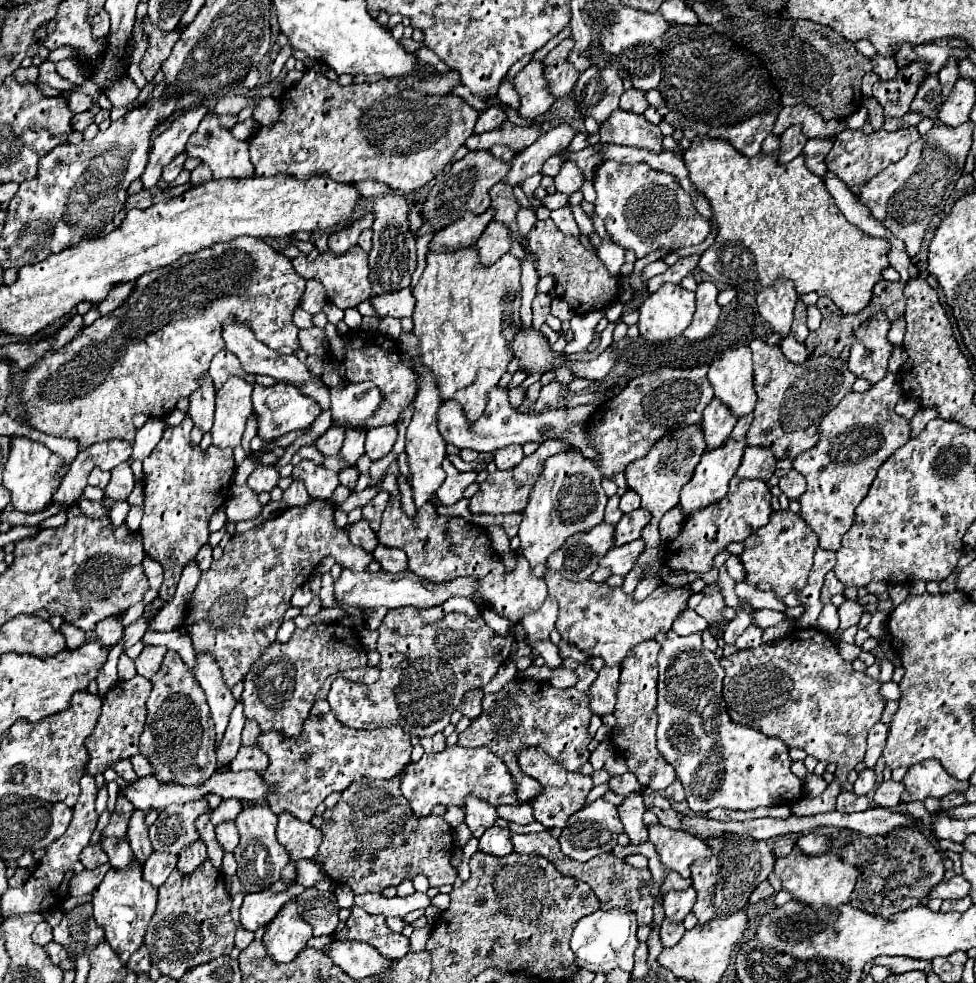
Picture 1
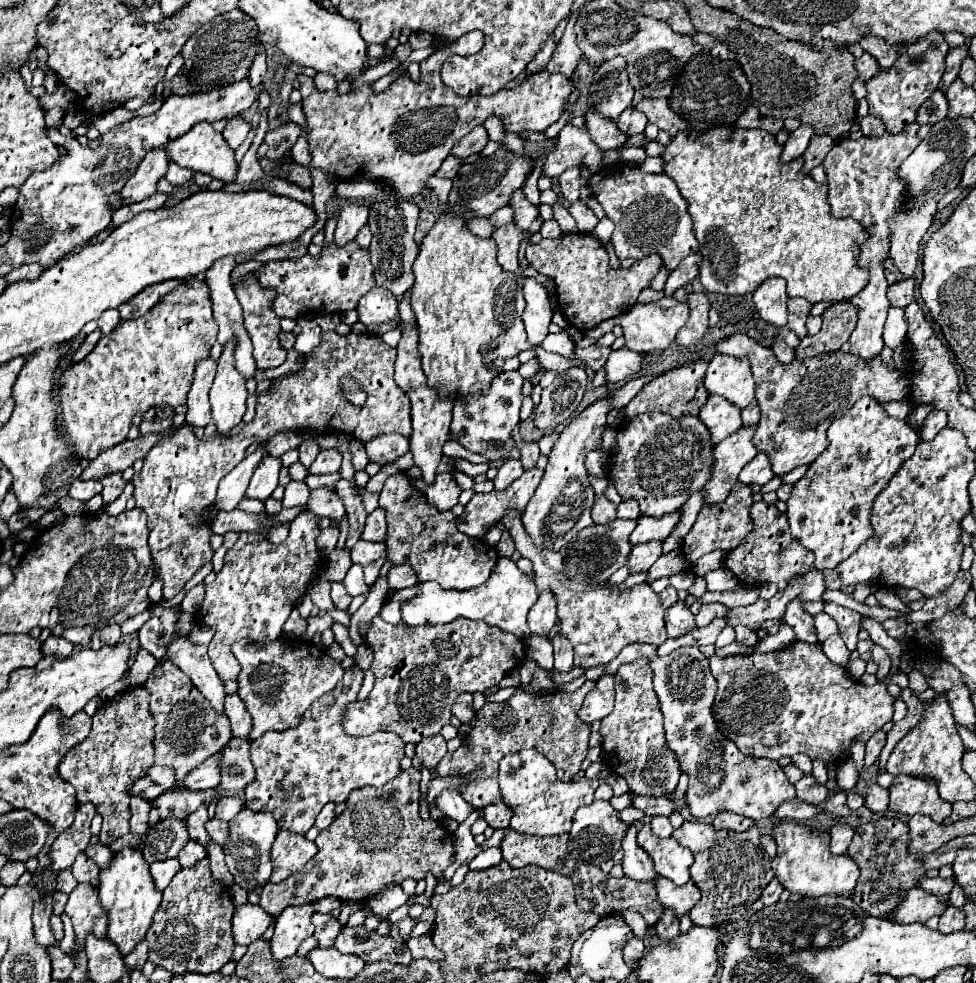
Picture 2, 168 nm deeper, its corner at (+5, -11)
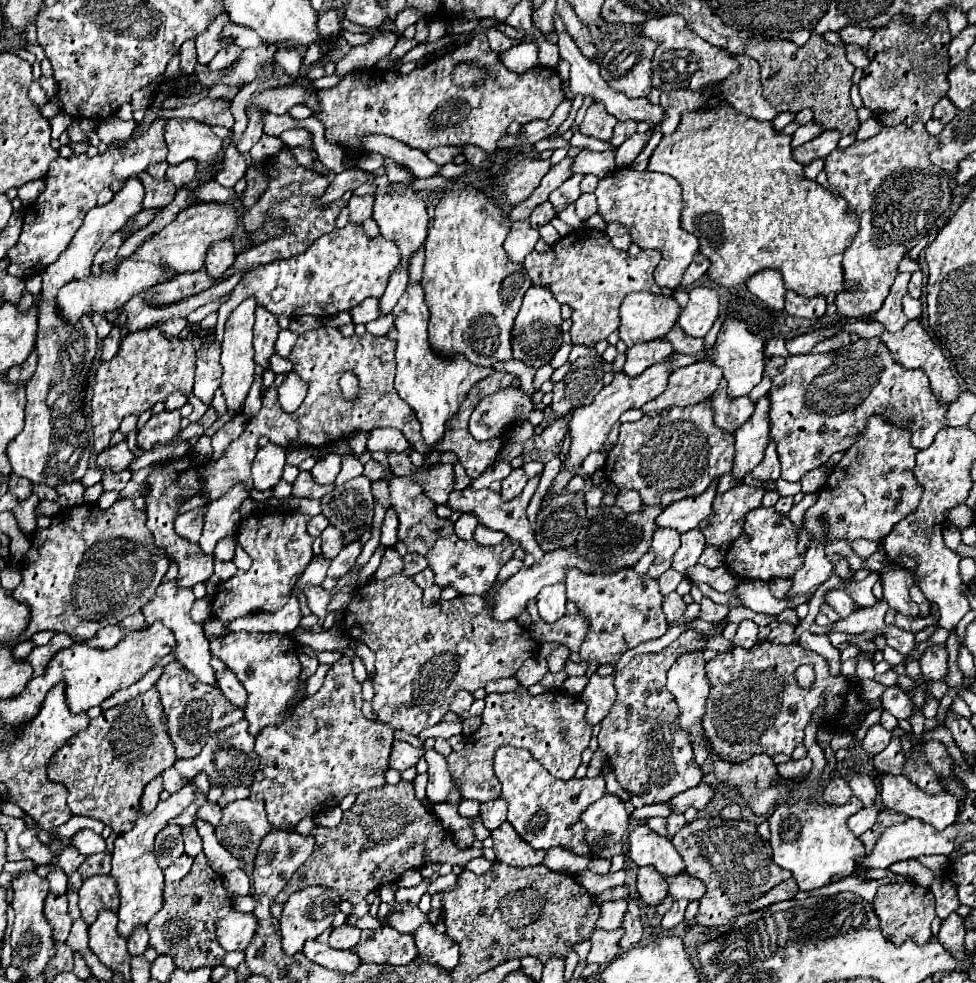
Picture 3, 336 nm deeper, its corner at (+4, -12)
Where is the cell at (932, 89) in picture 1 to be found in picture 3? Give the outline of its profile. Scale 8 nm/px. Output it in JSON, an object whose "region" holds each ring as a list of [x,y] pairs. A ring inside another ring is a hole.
{"region":[[[944,96],[936,106],[934,106],[934,112],[932,112],[932,118],[936,118],[936,120],[940,120],[942,124],[946,124],[946,122],[950,122],[954,116],[956,116],[956,108],[954,108],[954,104]]]}

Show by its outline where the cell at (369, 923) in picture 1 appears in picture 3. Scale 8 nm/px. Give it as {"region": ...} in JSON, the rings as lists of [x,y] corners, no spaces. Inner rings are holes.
{"region":[[[390,926],[376,930],[362,930],[360,942],[352,948],[362,962],[378,964],[408,964],[416,958],[414,938],[410,934],[400,934]]]}

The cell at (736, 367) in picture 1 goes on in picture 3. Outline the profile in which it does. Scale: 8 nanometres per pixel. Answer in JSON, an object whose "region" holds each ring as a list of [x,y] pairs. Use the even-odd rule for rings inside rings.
{"region":[[[726,320],[718,332],[718,344],[712,356],[712,362],[724,370],[724,378],[728,382],[728,396],[738,398],[752,392],[752,388],[762,380],[762,364],[764,364],[764,340],[750,334],[746,324],[740,320]]]}

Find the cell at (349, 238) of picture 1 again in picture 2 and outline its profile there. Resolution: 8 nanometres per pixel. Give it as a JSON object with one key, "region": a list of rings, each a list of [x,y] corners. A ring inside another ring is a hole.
{"region":[[[367,201],[347,203],[341,209],[341,215],[339,215],[339,221],[337,221],[335,243],[339,247],[343,247],[349,241],[353,241],[355,235],[359,233],[359,229],[367,223],[367,217],[369,217],[369,203]]]}

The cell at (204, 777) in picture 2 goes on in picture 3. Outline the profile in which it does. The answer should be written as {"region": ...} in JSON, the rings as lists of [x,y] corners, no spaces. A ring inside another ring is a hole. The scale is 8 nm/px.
{"region":[[[192,780],[182,786],[182,790],[170,794],[168,800],[158,802],[152,814],[144,816],[138,814],[138,820],[130,832],[124,832],[114,842],[112,852],[112,872],[110,876],[116,880],[118,886],[118,898],[120,898],[120,910],[118,910],[118,934],[122,938],[128,938],[138,926],[146,926],[150,918],[162,908],[162,886],[164,876],[154,856],[154,838],[156,834],[166,826],[166,822],[174,816],[178,816],[192,800],[194,800],[194,784]]]}

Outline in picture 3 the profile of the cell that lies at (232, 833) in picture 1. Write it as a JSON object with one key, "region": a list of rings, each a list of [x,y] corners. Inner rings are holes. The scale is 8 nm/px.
{"region":[[[206,802],[206,804],[198,810],[198,818],[202,818],[204,822],[208,822],[208,824],[212,824],[212,826],[216,828],[218,822],[220,822],[220,818],[222,818],[222,808],[220,808],[218,804]]]}

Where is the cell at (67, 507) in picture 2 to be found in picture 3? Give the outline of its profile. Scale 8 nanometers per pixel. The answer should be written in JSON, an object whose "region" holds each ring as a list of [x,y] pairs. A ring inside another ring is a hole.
{"region":[[[38,484],[38,486],[34,486],[32,488],[32,492],[40,498],[40,500],[58,500],[60,496],[58,496],[58,492],[54,490],[54,488],[50,488],[50,486],[46,486],[46,484]]]}

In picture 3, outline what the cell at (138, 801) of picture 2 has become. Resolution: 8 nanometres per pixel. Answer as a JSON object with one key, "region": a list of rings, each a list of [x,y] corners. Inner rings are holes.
{"region":[[[154,778],[146,788],[144,788],[144,794],[140,798],[140,812],[142,814],[150,814],[158,800],[160,800],[160,792],[162,792],[162,780],[160,778]]]}

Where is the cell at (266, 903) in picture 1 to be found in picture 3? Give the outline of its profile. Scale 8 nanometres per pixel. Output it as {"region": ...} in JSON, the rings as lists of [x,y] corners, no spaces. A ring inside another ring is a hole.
{"region":[[[232,910],[226,920],[218,922],[218,940],[226,952],[246,950],[250,940],[254,938],[258,928],[258,920],[254,914],[244,914]]]}

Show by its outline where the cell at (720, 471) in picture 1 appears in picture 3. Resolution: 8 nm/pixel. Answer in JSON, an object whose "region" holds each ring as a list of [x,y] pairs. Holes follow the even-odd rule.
{"region":[[[762,396],[762,400],[756,402],[754,414],[748,422],[744,422],[734,432],[734,466],[732,476],[734,482],[742,482],[742,478],[758,464],[762,462],[764,448],[770,442],[768,440],[770,422],[768,422],[768,396]]]}

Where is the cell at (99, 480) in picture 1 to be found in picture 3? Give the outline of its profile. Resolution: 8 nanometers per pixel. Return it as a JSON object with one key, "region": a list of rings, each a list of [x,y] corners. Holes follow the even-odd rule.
{"region":[[[72,482],[72,484],[64,484],[62,488],[58,488],[58,492],[62,494],[62,496],[66,496],[68,498],[68,502],[70,502],[70,506],[78,506],[78,504],[82,504],[84,500],[84,492],[86,492],[86,488],[80,484],[80,482]]]}

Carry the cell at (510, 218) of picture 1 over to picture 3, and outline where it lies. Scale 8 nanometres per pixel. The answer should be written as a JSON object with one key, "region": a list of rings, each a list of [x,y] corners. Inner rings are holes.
{"region":[[[544,202],[544,204],[538,204],[538,206],[532,210],[528,222],[530,222],[532,228],[540,228],[542,224],[550,222],[550,218],[552,218],[554,214],[556,214],[556,212],[554,212],[552,204],[550,204],[550,202]]]}

